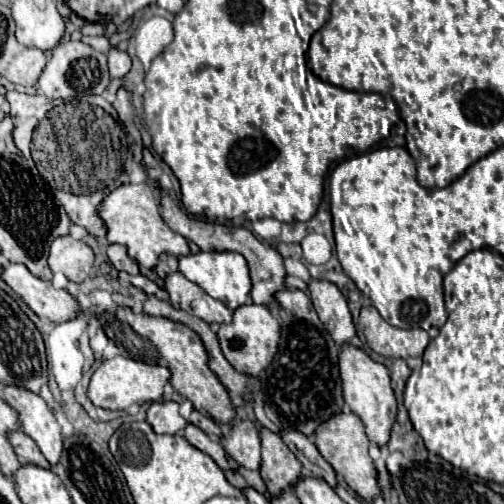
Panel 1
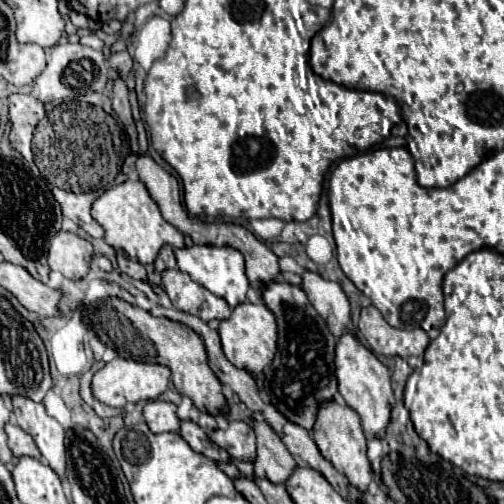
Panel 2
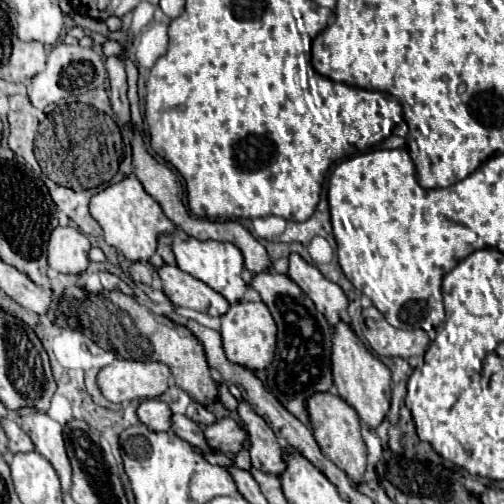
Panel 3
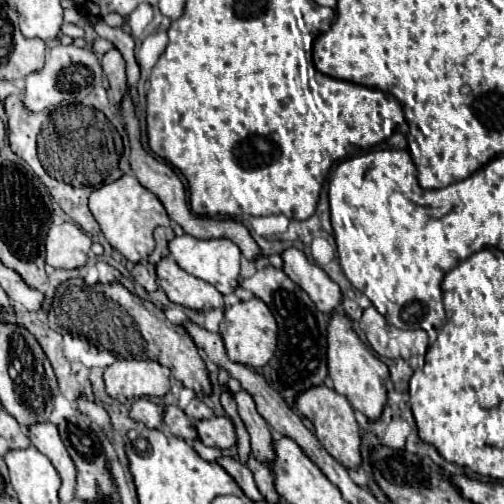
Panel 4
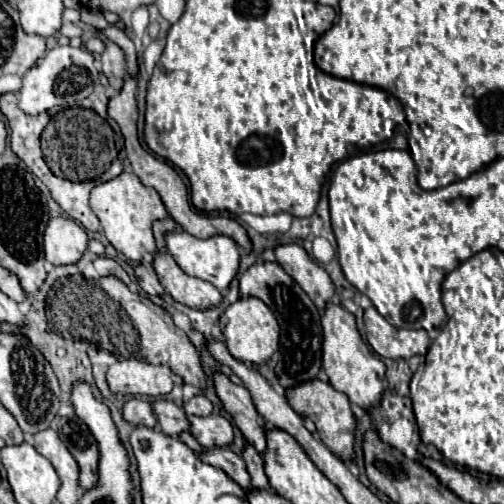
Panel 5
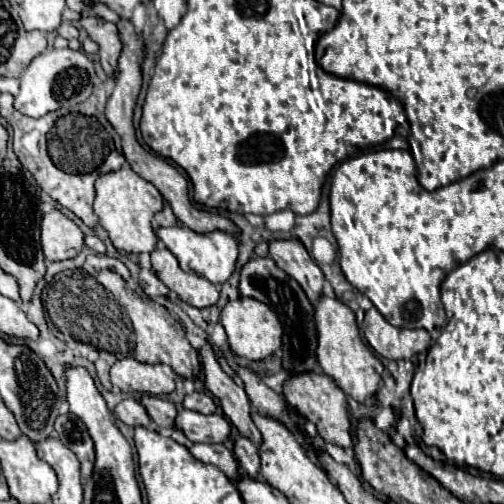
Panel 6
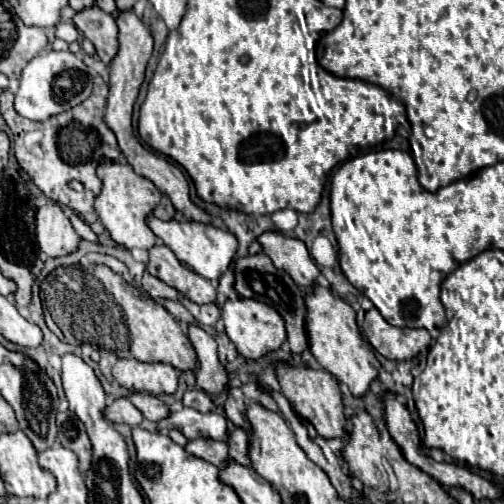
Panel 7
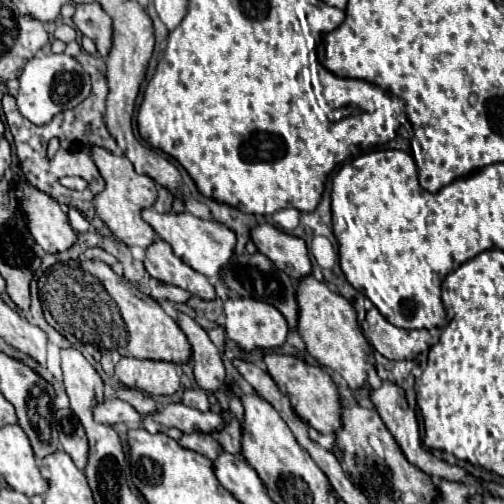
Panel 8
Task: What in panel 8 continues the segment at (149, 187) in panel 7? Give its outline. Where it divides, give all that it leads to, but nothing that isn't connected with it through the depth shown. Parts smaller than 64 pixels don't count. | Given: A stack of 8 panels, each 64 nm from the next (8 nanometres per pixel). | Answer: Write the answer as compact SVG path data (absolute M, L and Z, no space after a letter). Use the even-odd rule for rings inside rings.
M92 148L92 158L98 166L100 176L106 182L106 188L94 198L94 208L96 214L102 218L102 222L110 228L110 232L114 234L116 240L124 242L126 246L140 246L140 248L148 248L154 238L156 232L150 228L150 224L146 224L140 216L140 212L144 208L150 208L156 198L158 198L158 186L152 178L144 176L144 174L136 174L132 168L132 162L126 156L114 156L104 148Z

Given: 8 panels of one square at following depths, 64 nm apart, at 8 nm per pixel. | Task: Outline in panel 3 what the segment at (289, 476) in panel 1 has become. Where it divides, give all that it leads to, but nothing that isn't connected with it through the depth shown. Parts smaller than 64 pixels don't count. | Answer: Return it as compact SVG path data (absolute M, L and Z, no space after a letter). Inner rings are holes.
M248 402L238 404L238 414L240 414L240 418L246 424L246 430L250 434L252 466L256 470L260 470L260 472L280 476L284 472L284 468L286 468L286 460L284 460L284 448L280 446L280 442L276 442L274 432L248 406Z

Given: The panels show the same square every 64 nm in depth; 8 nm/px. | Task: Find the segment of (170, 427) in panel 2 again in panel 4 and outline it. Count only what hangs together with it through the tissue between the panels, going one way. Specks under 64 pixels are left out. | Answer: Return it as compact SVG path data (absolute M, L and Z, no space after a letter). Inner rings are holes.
M140 398L134 402L132 410L130 410L130 416L136 420L136 422L142 422L144 426L148 428L158 428L162 430L164 426L164 408L152 400L146 400L146 398Z

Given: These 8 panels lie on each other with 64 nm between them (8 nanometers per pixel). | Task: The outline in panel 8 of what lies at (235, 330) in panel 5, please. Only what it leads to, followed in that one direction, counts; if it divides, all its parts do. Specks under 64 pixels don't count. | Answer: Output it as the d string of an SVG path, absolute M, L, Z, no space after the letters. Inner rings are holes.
M234 298L234 300L226 300L224 314L226 314L224 328L226 328L228 338L234 340L246 352L250 352L254 348L262 348L262 350L278 348L284 344L284 340L288 336L288 324L286 324L284 316L272 304L252 300L252 298Z

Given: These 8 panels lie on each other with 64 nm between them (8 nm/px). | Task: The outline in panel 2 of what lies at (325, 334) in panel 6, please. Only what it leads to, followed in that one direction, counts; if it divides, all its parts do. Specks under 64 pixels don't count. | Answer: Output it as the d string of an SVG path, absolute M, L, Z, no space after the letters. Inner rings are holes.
M344 334L338 340L336 346L336 378L338 378L338 390L346 404L358 412L362 418L362 428L368 438L384 438L386 426L390 424L390 414L396 404L394 392L390 386L390 370L368 350L364 348L356 338L350 334Z

